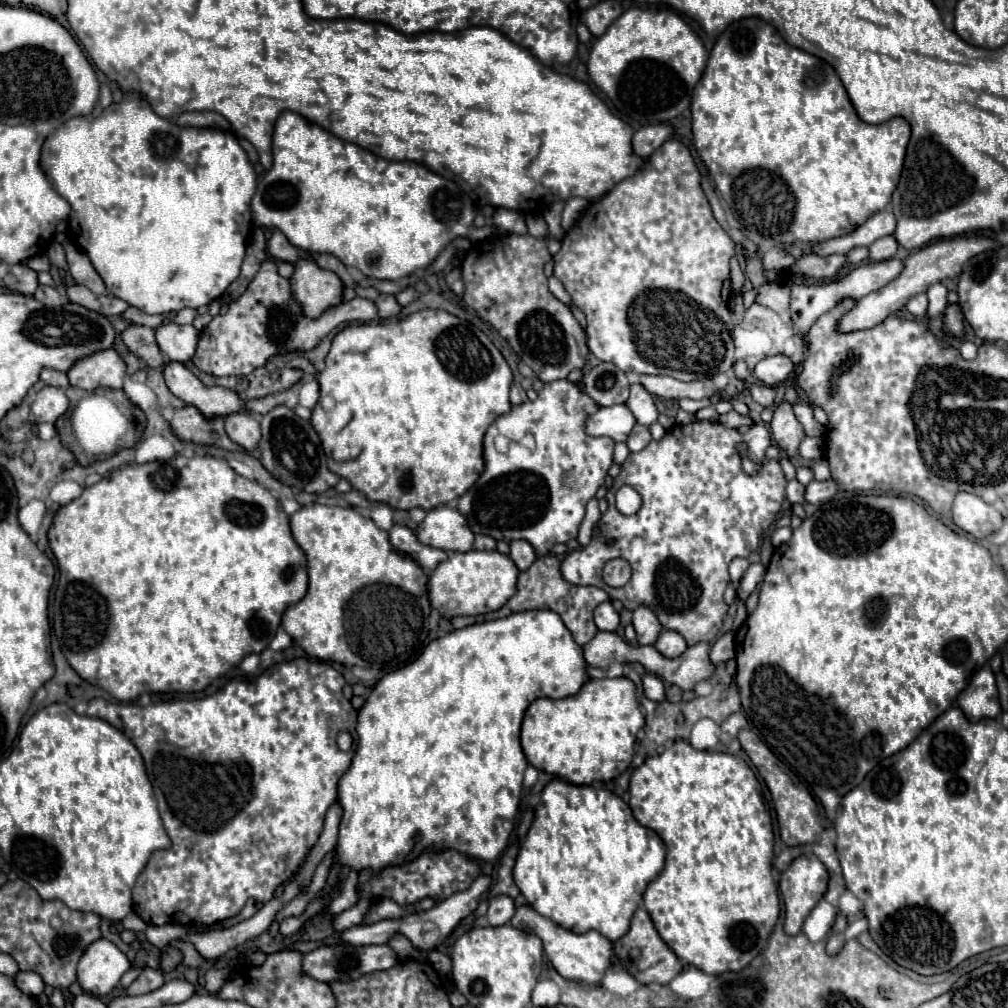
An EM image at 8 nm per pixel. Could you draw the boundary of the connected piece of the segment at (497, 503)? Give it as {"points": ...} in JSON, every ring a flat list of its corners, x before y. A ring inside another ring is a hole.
{"points":[[561,379,545,383,537,401,515,405,509,413,497,417,483,439,485,469,469,493,461,495,457,501,457,511,469,521,473,533,483,533,495,541,505,543,525,539,539,557,549,555,555,543,567,543,569,539,575,539,585,517,587,501,595,497,597,489,605,483,607,469,613,465,615,441,609,437,589,437,585,433,585,419,597,409,597,403,593,403,577,383],[497,435,505,435,511,441,507,453,497,453]]}

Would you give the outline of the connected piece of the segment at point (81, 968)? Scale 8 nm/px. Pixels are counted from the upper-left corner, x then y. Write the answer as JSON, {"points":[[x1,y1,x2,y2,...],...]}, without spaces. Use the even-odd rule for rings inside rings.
{"points":[[107,939,91,943,77,965,77,981,81,989,93,997,109,995,131,963,127,955]]}

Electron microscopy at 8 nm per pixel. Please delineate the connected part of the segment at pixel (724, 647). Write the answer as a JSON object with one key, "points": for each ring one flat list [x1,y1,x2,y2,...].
{"points":[[727,631,725,635,721,635,715,645,711,647,711,661,713,663,727,663,731,659,735,659,735,649,733,649,733,631]]}

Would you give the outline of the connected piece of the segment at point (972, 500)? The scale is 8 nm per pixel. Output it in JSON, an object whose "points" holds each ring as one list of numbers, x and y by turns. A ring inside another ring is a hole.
{"points":[[957,493,953,501,953,521,975,539,983,539,1001,527,1003,517,981,497,973,493]]}

